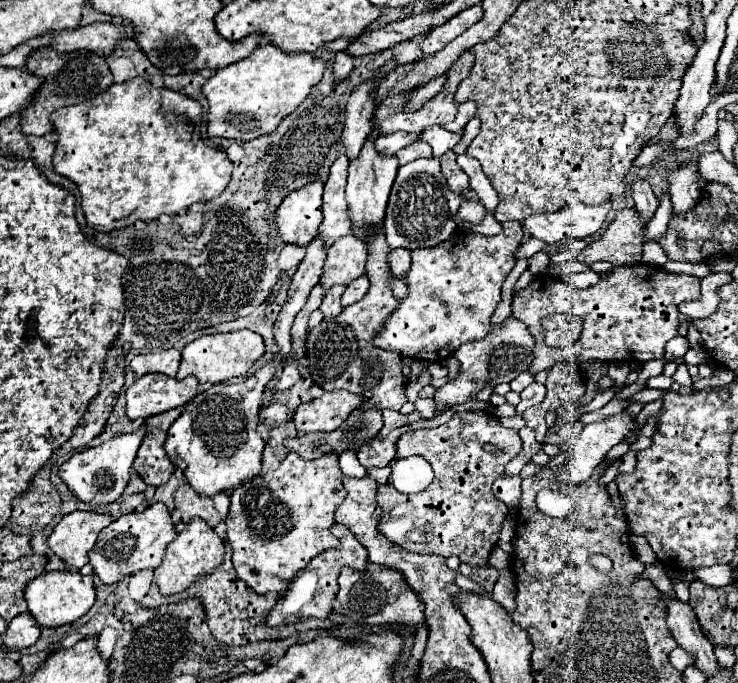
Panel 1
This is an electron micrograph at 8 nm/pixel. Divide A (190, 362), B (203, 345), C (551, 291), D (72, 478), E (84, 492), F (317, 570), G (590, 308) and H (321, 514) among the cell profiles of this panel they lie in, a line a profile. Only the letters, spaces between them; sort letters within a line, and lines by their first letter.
A B
C G
D E
F
H

